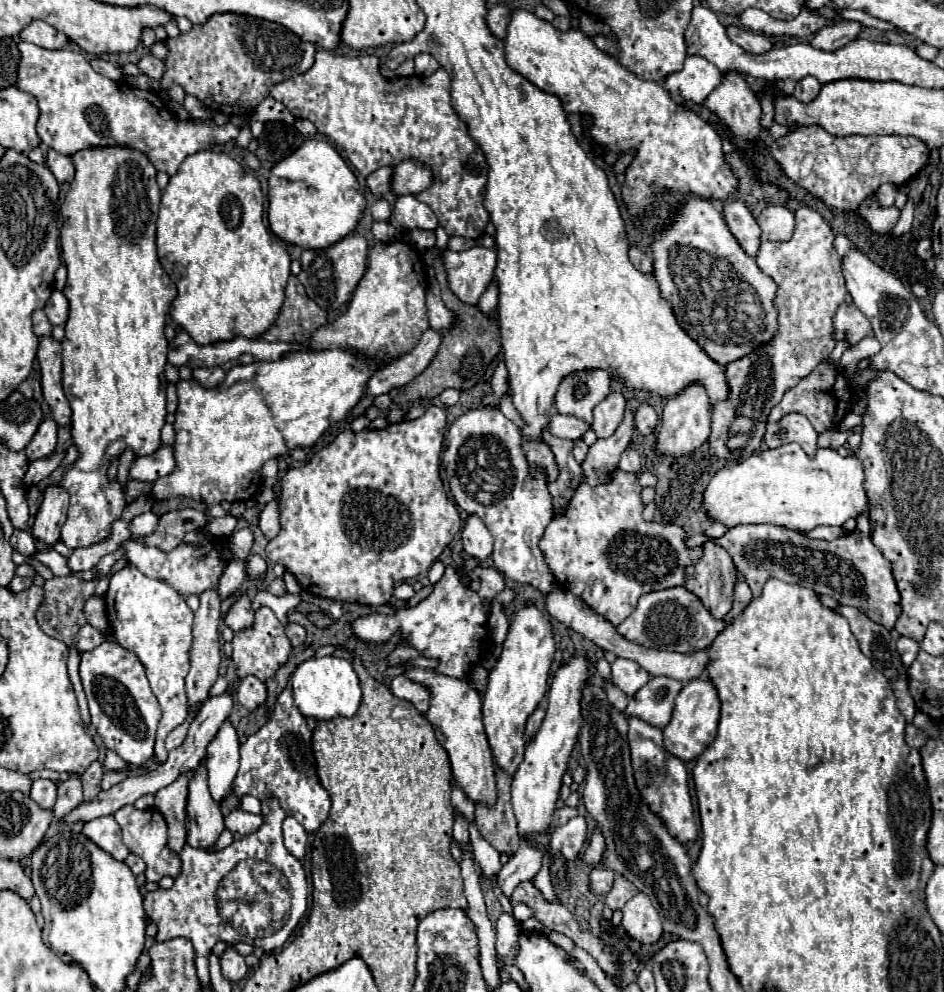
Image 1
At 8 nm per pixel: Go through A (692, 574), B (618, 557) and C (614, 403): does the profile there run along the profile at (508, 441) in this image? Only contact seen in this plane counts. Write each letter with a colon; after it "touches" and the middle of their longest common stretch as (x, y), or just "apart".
A: apart
B: touches (545, 554)
C: apart

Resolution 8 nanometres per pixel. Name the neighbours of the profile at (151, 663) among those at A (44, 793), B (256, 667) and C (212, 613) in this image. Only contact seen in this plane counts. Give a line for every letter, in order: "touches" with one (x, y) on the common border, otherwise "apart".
A: apart
B: apart
C: touches (189, 662)

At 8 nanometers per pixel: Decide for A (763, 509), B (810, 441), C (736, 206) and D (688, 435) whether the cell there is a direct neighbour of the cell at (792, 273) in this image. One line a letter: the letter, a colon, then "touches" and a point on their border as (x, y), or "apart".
A: touches (747, 456)
B: touches (765, 430)
C: touches (758, 249)
D: touches (710, 425)

